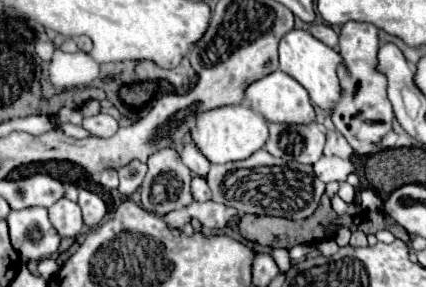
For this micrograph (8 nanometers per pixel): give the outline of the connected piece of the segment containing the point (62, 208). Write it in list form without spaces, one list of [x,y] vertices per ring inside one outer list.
[[[64,197],[48,209],[48,217],[60,237],[76,237],[84,227],[78,203]]]

